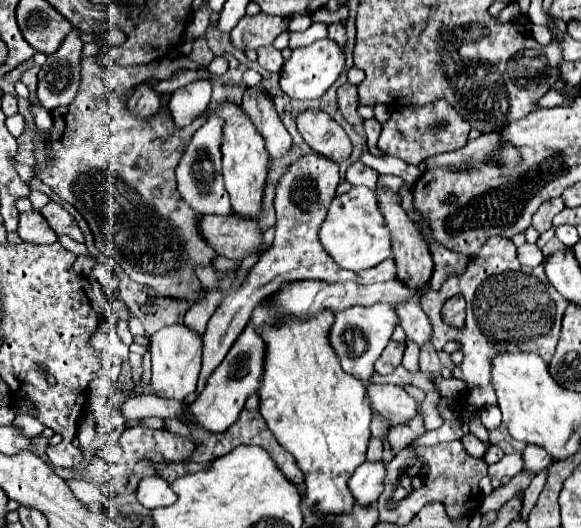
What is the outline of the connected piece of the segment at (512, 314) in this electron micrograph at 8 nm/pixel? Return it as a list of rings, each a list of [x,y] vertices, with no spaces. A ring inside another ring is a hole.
[[[491,238],[481,248],[479,256],[463,272],[463,276],[449,276],[439,292],[425,294],[425,302],[421,302],[423,312],[431,320],[439,318],[441,306],[445,304],[445,300],[449,300],[455,294],[463,294],[467,298],[465,328],[457,330],[457,328],[443,328],[443,324],[431,324],[433,326],[431,342],[433,342],[433,346],[445,346],[447,342],[457,342],[461,352],[465,354],[463,362],[453,368],[453,376],[467,384],[467,392],[465,392],[465,400],[467,400],[465,404],[467,406],[483,408],[483,406],[497,402],[497,398],[493,394],[493,386],[489,386],[489,358],[493,358],[493,354],[499,354],[499,352],[537,352],[537,354],[541,354],[541,358],[545,362],[551,362],[551,358],[555,354],[555,346],[559,342],[559,326],[561,326],[561,316],[563,316],[563,312],[559,312],[559,296],[555,294],[555,288],[545,278],[543,266],[533,268],[529,274],[529,270],[517,262],[517,248],[513,246],[511,240]]]

